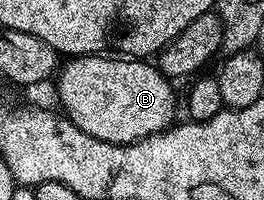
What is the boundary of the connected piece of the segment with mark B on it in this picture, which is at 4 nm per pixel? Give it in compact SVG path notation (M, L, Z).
M109 54L75 56L60 65L55 81L57 96L65 107L64 115L79 130L112 144L134 144L144 136L166 131L173 116L170 81L144 59L112 60L111 57Z

